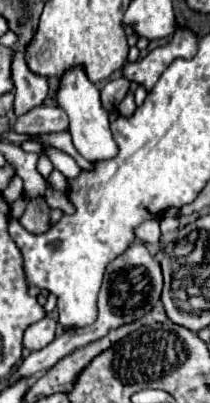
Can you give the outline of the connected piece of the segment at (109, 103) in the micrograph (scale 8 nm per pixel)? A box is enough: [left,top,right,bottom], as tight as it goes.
[101,77,131,111]

